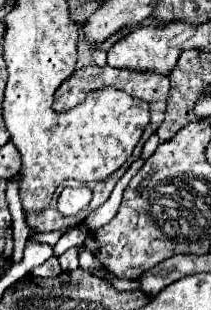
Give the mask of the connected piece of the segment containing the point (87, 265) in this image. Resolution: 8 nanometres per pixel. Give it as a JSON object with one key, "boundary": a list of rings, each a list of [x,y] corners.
{"boundary":[[[81,250],[79,252],[79,266],[87,272],[95,272],[95,270],[101,270],[101,264],[99,260],[95,258],[95,254],[91,254],[89,250]]]}

